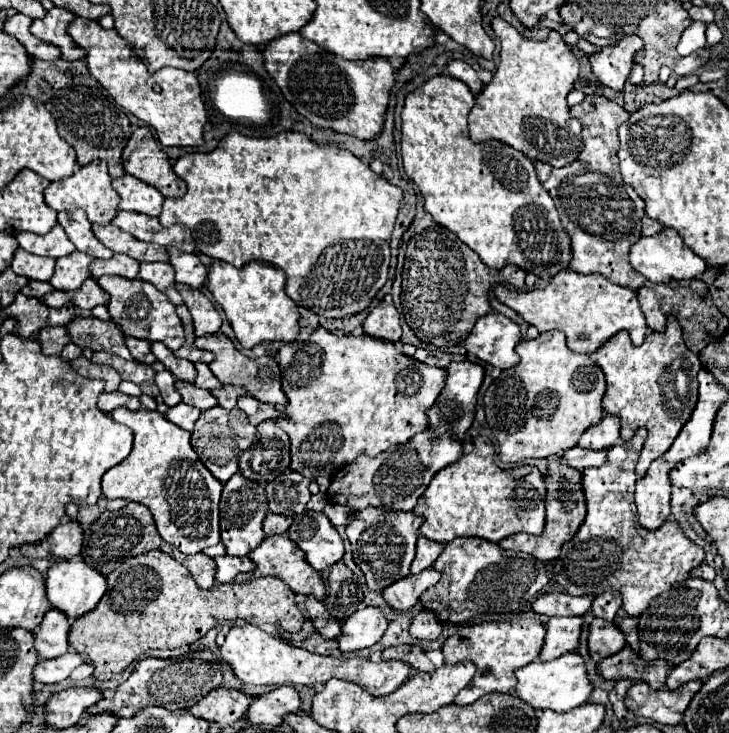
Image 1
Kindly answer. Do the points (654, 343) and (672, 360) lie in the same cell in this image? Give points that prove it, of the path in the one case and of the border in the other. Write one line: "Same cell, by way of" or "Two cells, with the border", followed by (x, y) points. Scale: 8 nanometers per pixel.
Same cell, by way of (662, 359)

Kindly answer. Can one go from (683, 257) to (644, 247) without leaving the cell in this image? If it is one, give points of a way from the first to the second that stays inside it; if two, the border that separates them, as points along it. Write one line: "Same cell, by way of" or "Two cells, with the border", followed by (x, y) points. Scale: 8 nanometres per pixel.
Same cell, by way of (664, 262)

